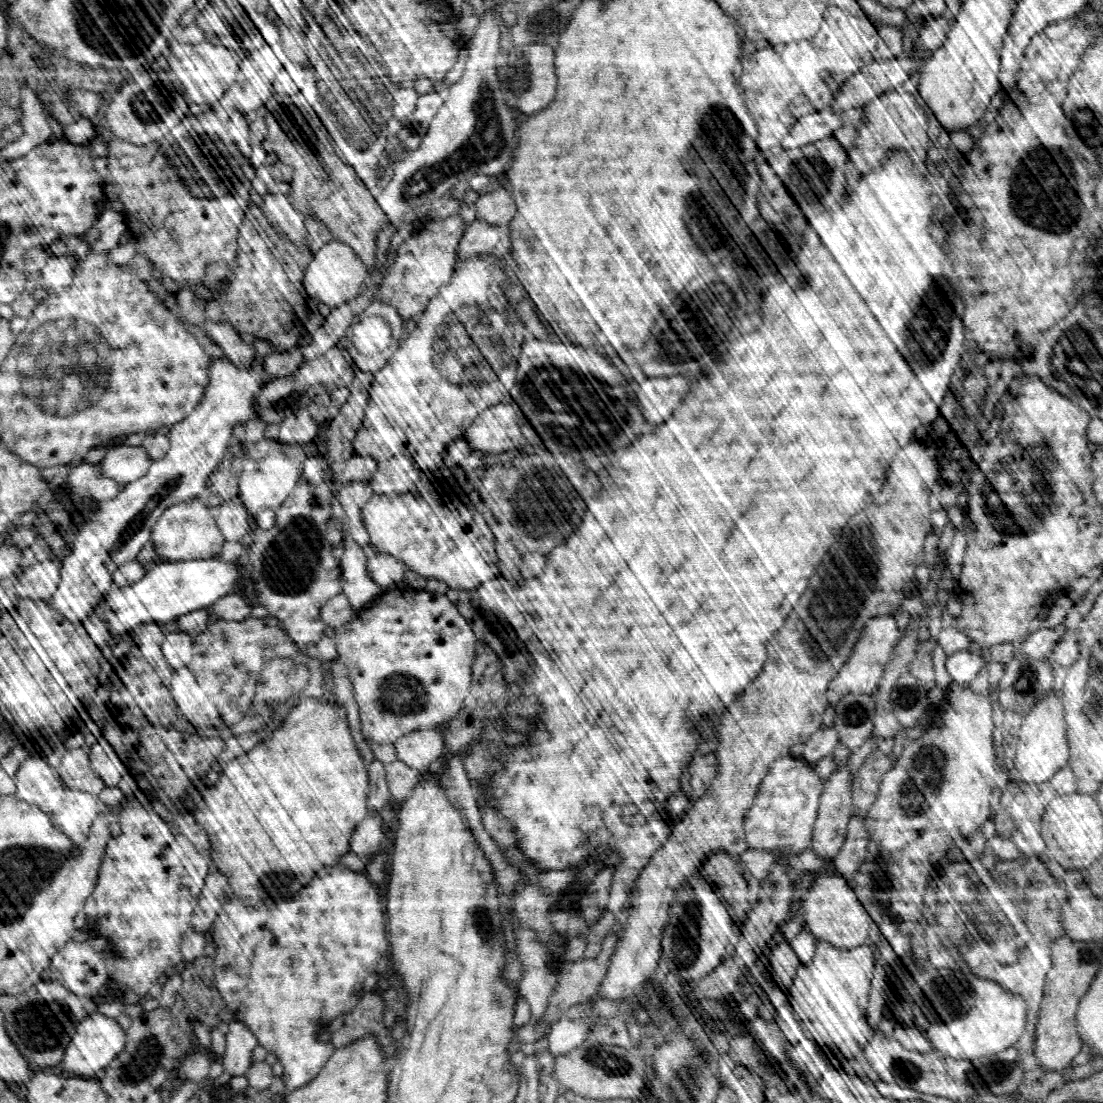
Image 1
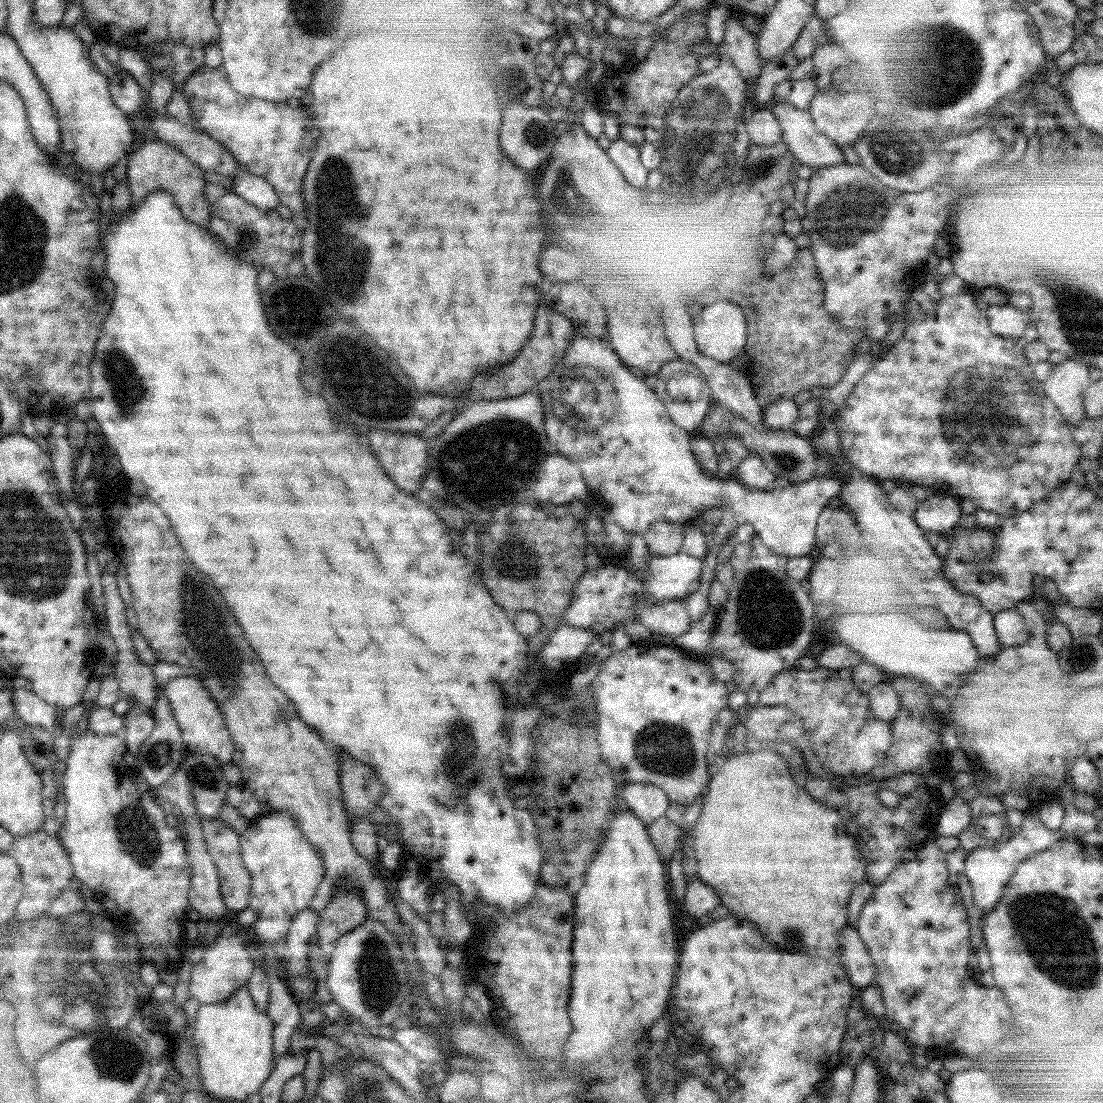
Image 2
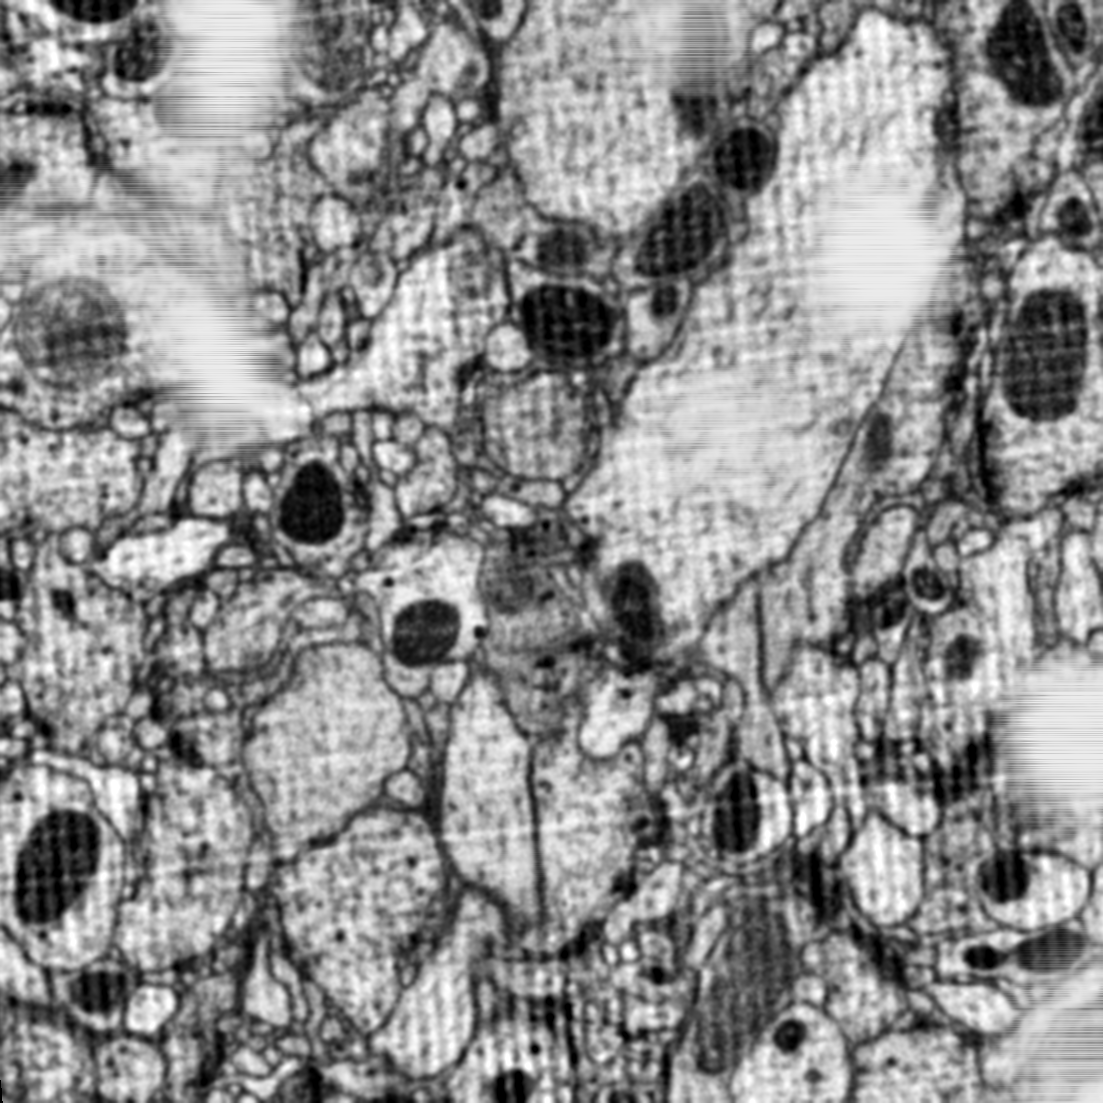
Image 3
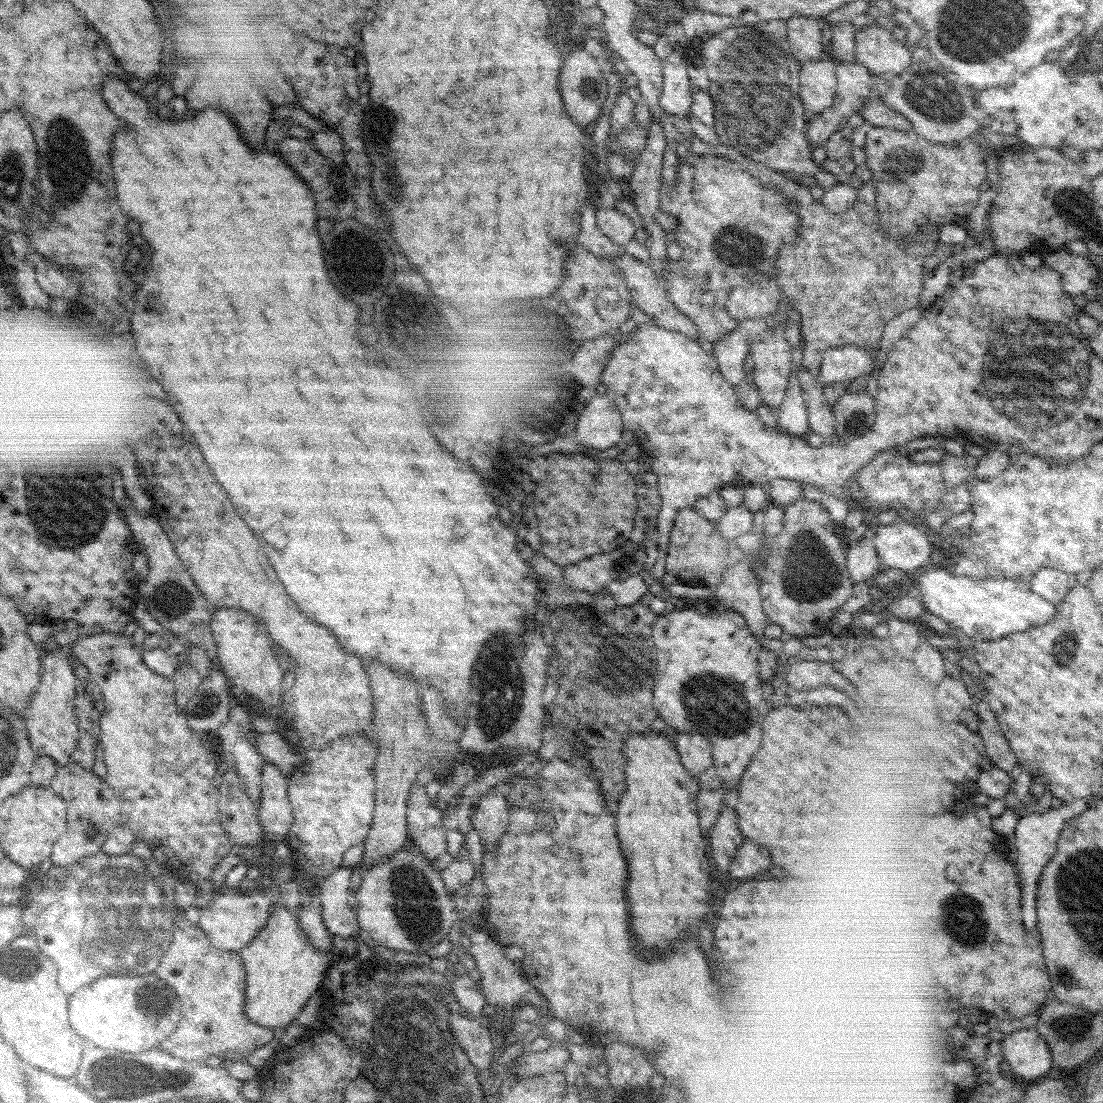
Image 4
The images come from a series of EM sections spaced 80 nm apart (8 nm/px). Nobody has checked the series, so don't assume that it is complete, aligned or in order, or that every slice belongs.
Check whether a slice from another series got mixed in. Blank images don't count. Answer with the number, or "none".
none

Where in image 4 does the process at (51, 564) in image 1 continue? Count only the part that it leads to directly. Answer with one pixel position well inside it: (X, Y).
(1047, 583)

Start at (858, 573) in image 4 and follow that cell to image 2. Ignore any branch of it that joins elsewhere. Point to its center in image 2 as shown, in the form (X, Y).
(823, 578)

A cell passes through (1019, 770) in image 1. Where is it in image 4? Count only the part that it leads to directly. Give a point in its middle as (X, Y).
(49, 720)

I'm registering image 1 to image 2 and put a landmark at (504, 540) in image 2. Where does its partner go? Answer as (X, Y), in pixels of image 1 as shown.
(553, 487)

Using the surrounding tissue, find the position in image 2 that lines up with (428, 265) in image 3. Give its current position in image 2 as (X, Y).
(628, 388)

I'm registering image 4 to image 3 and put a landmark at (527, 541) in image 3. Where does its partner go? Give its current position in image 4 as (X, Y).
(600, 620)

